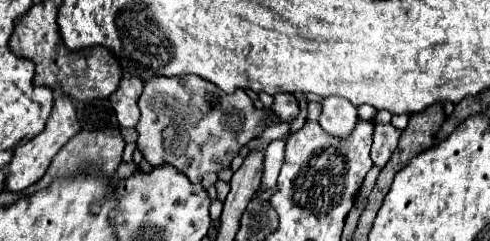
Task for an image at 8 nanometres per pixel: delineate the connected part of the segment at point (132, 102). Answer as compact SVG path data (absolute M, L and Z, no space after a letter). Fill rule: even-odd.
M125 77L119 85L119 89L109 97L115 113L117 113L117 121L121 127L135 127L139 121L139 95L143 91L143 79L141 77Z

